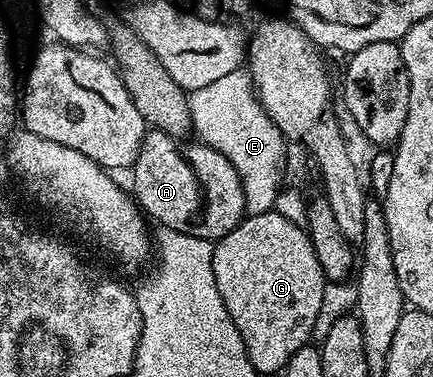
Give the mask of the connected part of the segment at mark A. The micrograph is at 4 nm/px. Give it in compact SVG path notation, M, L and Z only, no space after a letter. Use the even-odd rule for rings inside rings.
M147 130L138 150L138 156L132 164L132 172L134 171L133 198L139 208L151 220L154 218L161 228L167 227L176 233L188 233L188 237L200 237L211 241L223 239L235 225L242 222L247 214L241 177L238 176L232 162L224 153L218 152L216 148L201 141L186 142L188 141L179 142L177 138L160 130Z

